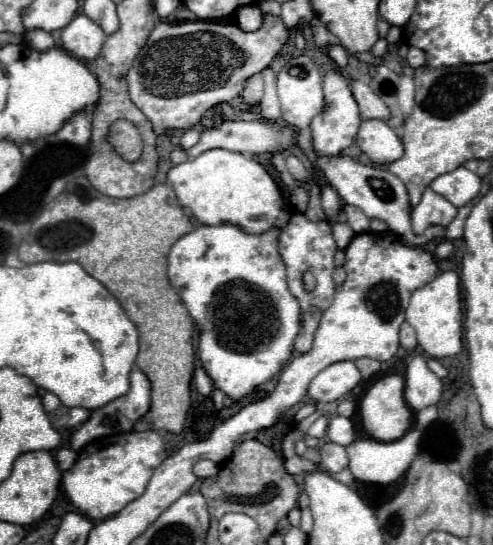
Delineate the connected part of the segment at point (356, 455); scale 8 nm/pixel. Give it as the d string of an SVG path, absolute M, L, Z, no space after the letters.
M428 406L416 414L412 428L396 442L380 442L374 438L360 438L348 446L348 456L350 456L350 472L354 474L356 480L398 480L404 470L408 470L408 462L418 454L420 448L420 438L426 430L428 424L436 420L436 406Z

